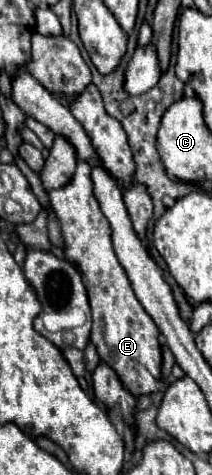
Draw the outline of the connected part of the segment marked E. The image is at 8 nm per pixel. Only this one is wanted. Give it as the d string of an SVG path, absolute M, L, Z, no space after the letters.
M78 161L72 181L62 189L50 191L50 203L62 225L62 237L66 243L64 255L70 263L78 263L82 269L82 281L86 285L88 301L92 307L90 341L96 345L100 359L118 373L120 381L134 397L160 391L164 387L160 379L160 331L136 299L130 279L116 259L110 239L110 223L100 211L98 199L94 195L90 163Z

